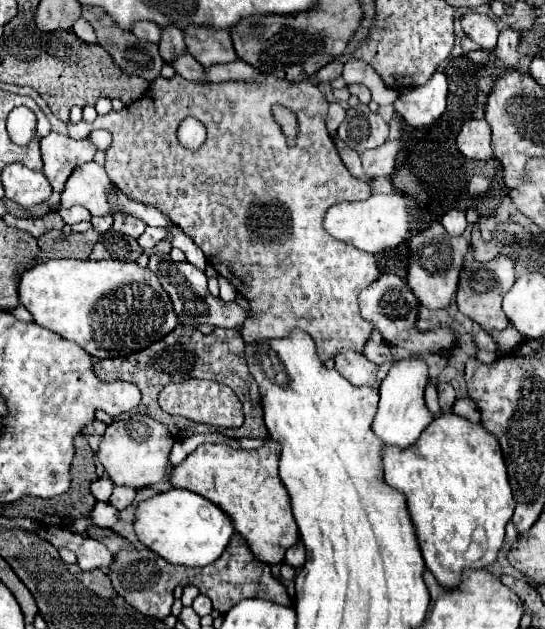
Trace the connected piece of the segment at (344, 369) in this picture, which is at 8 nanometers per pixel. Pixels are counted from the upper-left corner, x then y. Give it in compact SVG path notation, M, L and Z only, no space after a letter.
M345 349L335 355L335 369L353 385L367 385L375 379L377 365L367 361L361 353Z

